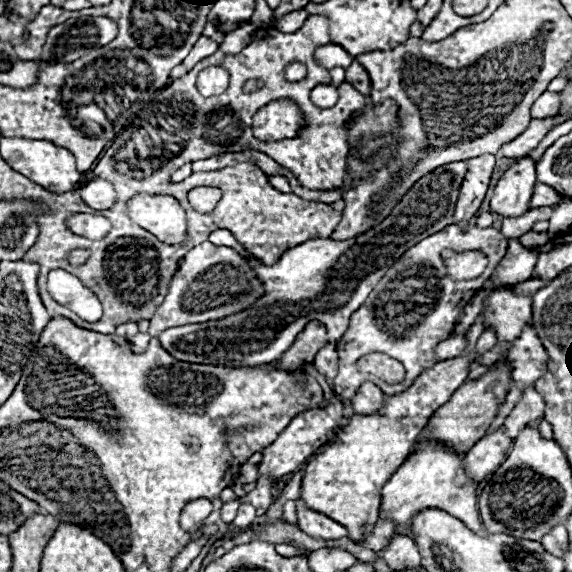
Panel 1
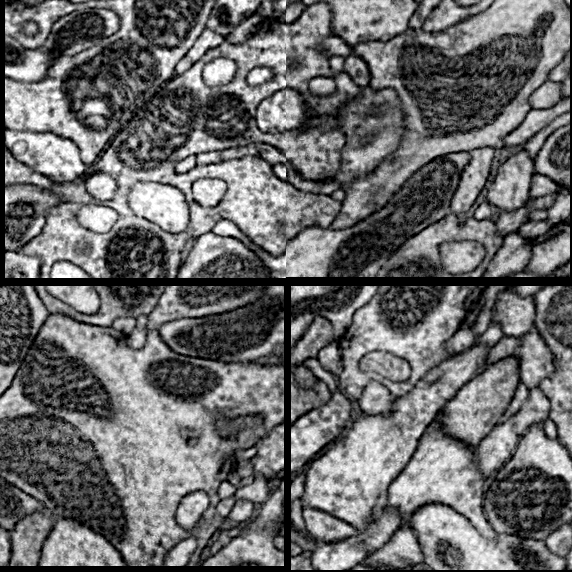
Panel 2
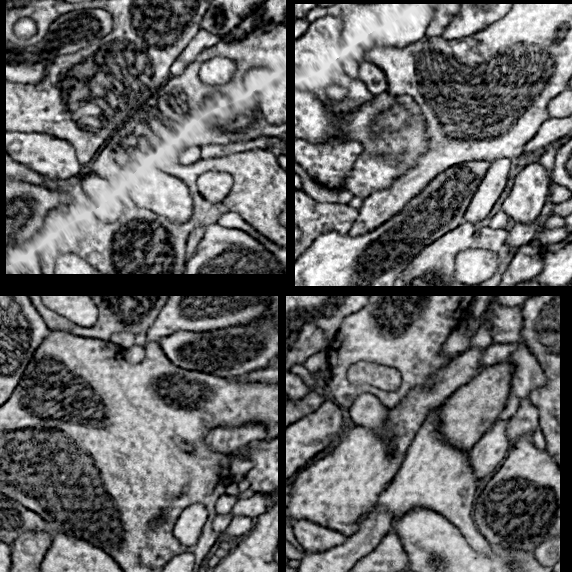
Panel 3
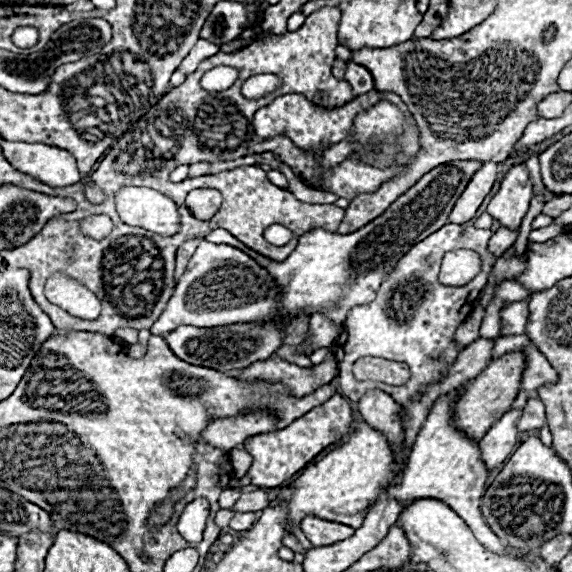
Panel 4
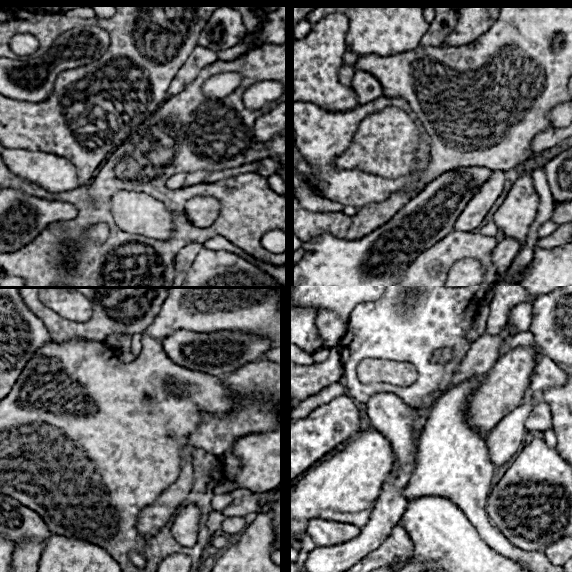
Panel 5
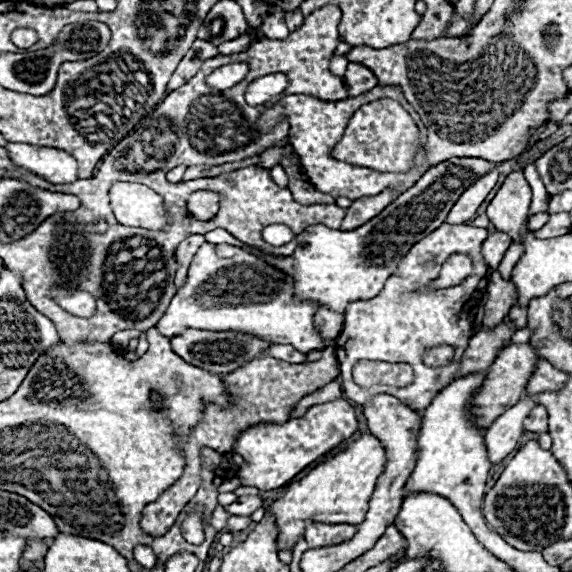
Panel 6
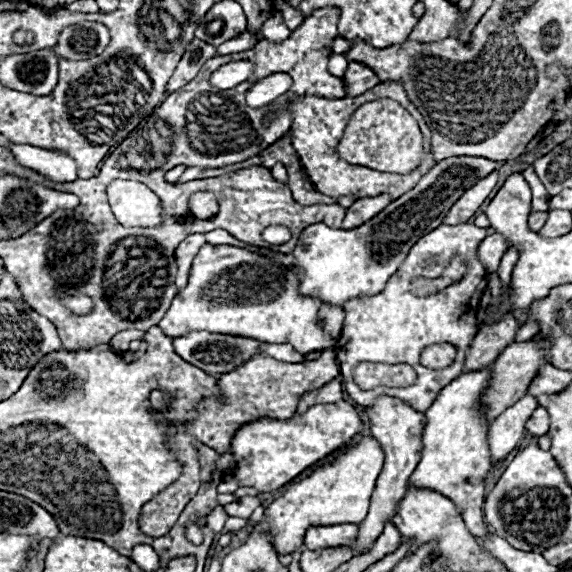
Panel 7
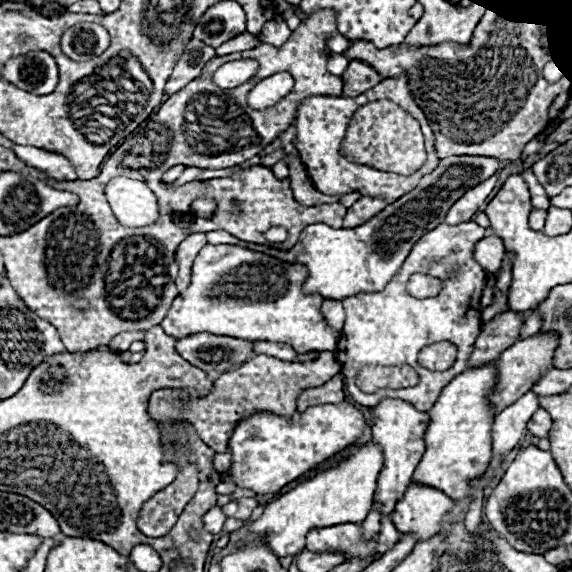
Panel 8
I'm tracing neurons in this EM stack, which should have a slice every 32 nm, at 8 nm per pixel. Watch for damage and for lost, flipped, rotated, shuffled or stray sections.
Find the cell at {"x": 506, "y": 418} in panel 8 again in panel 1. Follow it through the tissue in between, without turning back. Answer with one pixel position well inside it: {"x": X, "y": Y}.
{"x": 487, "y": 456}

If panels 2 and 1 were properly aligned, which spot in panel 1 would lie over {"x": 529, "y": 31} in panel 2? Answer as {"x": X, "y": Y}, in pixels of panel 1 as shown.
{"x": 531, "y": 40}

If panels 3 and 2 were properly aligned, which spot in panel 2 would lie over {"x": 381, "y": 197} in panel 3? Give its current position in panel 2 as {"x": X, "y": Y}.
{"x": 365, "y": 188}

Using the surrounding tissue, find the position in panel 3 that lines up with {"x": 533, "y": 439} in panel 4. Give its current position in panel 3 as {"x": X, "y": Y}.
{"x": 526, "y": 445}

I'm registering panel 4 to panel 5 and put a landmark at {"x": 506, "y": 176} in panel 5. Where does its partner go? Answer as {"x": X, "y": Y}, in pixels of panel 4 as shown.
{"x": 499, "y": 168}

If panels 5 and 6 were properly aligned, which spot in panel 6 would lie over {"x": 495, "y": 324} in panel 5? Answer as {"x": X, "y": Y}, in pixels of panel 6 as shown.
{"x": 490, "y": 324}

